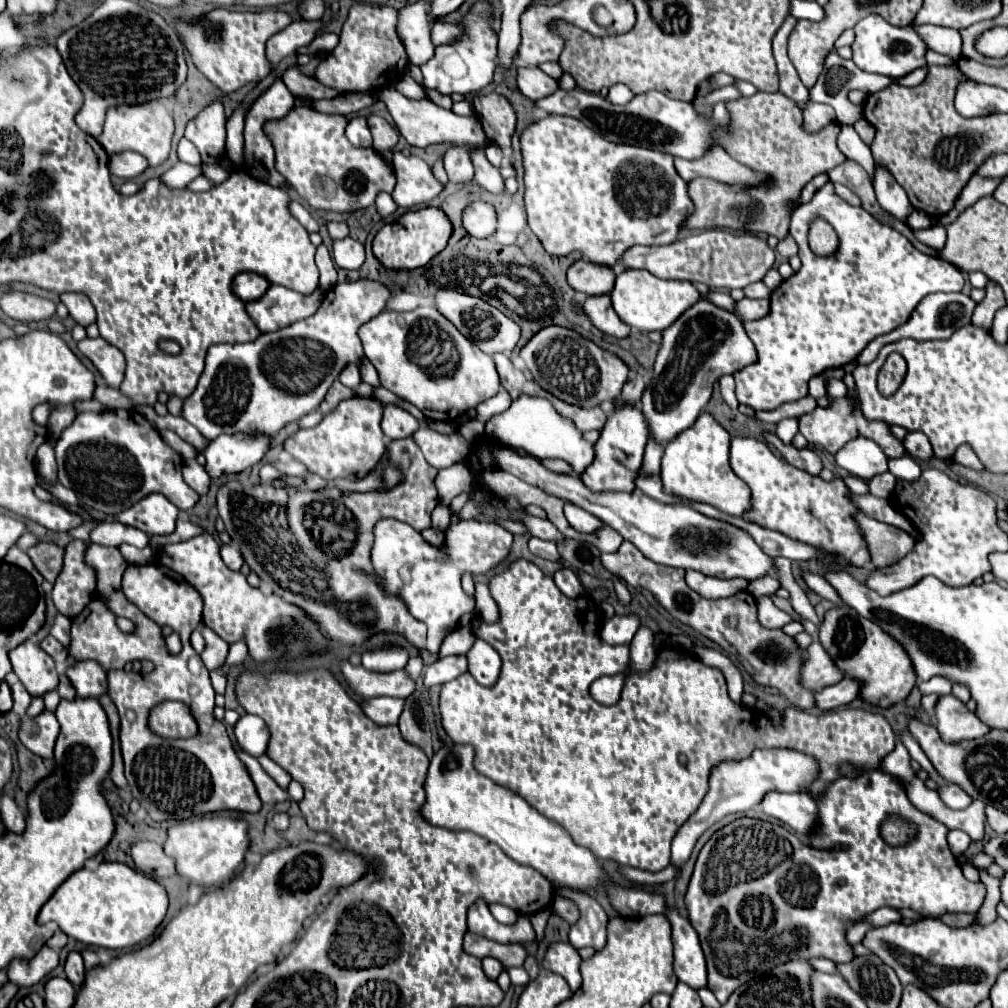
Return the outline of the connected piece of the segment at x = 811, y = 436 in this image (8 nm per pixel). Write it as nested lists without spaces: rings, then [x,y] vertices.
[[[830,398],[830,406],[828,408],[816,408],[814,412],[810,414],[802,414],[798,416],[798,430],[800,434],[810,442],[810,444],[816,444],[816,446],[824,446],[828,452],[836,454],[844,444],[848,444],[850,440],[858,438],[858,436],[864,436],[864,438],[870,438],[874,440],[882,452],[888,456],[888,458],[900,458],[906,454],[906,448],[902,444],[902,440],[898,440],[892,432],[890,432],[890,426],[884,424],[882,420],[864,420],[862,418],[862,410],[860,410],[860,402],[858,398]]]

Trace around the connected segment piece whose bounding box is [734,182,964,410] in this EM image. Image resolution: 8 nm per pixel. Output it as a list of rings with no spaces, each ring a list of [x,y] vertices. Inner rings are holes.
[[[832,182],[824,184],[810,202],[796,208],[790,222],[790,236],[798,244],[802,268],[784,280],[770,296],[770,312],[762,320],[746,322],[744,330],[754,342],[758,360],[734,374],[736,398],[754,410],[774,410],[782,402],[792,402],[808,396],[808,380],[830,368],[840,368],[858,358],[864,346],[880,334],[904,324],[916,304],[932,292],[960,292],[964,286],[962,272],[942,258],[932,258],[918,252],[900,232],[880,224],[864,208],[854,208],[836,196]],[[814,216],[828,220],[838,230],[838,250],[832,256],[816,256],[808,248],[806,232]]]

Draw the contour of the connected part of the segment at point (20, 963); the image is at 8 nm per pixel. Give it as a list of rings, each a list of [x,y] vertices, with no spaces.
[[[44,944],[42,950],[30,960],[14,958],[8,966],[8,978],[18,986],[34,986],[56,966],[58,966],[58,954]]]

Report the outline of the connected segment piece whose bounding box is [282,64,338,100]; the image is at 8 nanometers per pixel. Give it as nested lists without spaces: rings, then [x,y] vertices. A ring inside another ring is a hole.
[[[292,64],[286,68],[284,76],[282,76],[284,84],[288,86],[288,90],[292,92],[292,96],[296,98],[306,98],[306,100],[320,100],[320,98],[334,98],[338,96],[338,92],[334,92],[332,88],[326,88],[322,84],[318,84],[314,78],[308,78],[300,72],[298,64]]]

